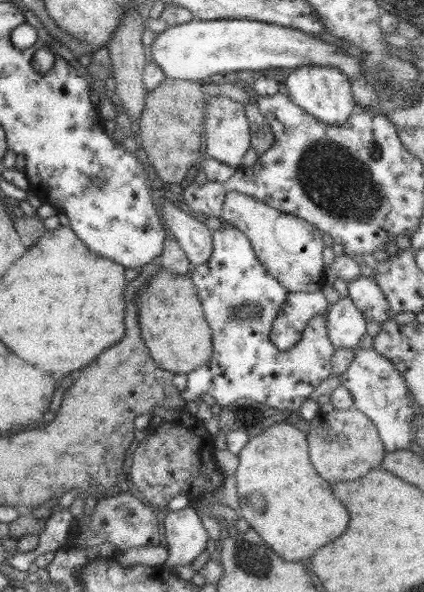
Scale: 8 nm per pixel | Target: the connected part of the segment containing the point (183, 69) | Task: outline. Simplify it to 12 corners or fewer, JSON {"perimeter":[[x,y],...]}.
{"perimeter":[[193,19],[151,44],[166,77],[208,81],[245,69],[358,58],[304,31],[262,21]]}

